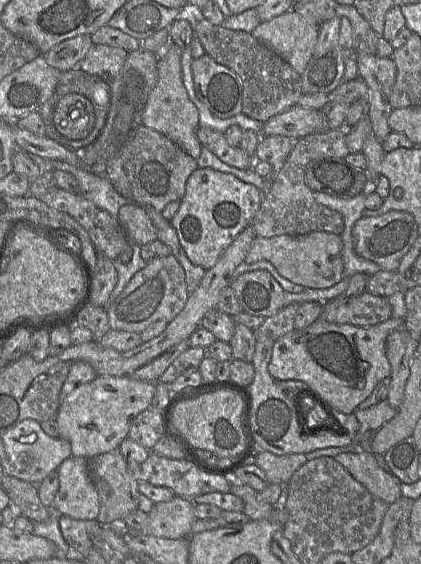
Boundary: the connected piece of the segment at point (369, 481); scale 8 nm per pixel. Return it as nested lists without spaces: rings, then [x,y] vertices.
[[[372,452],[341,453],[334,459],[342,464],[372,495],[388,504],[395,503],[402,497],[400,479],[392,472],[381,468]]]

